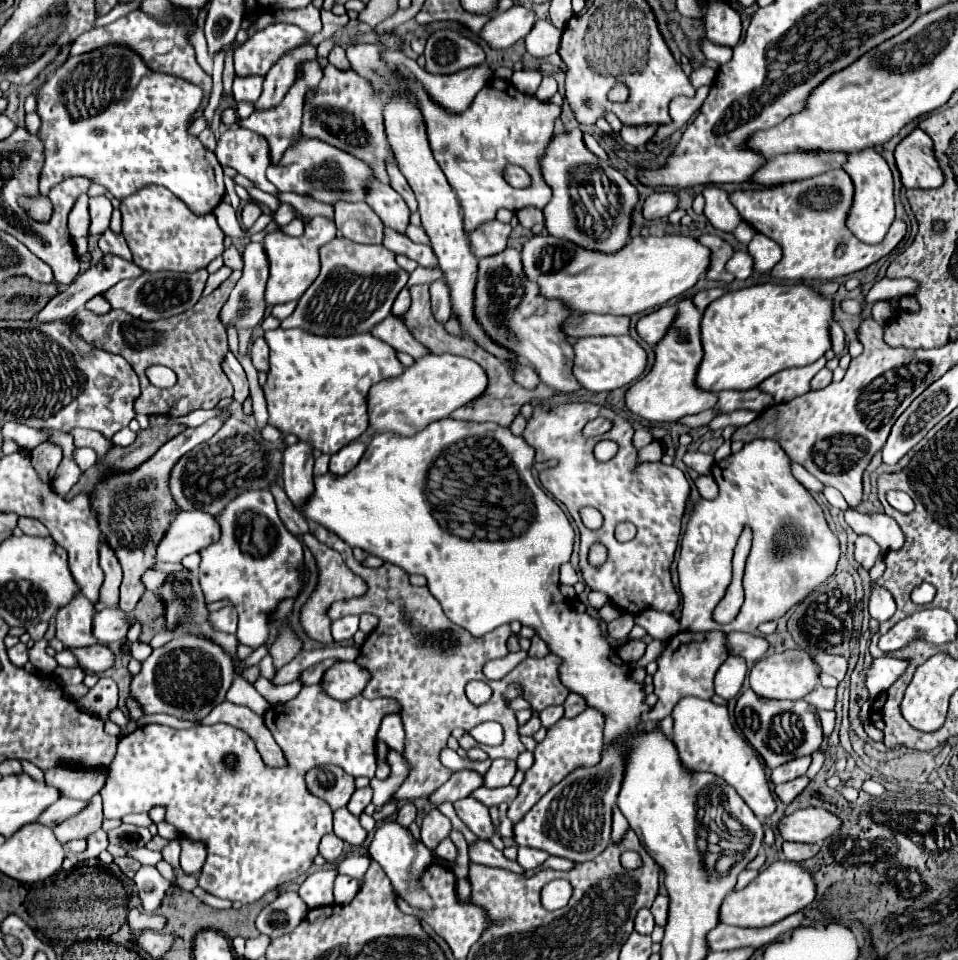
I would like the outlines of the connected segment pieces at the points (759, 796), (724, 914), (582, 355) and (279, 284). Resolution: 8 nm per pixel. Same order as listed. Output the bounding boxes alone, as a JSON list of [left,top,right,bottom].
[[672,696,776,820],[720,860,816,928],[574,336,648,392],[264,216,336,306]]

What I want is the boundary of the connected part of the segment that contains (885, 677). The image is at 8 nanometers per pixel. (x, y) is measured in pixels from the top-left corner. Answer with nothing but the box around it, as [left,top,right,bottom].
[866,656,908,698]

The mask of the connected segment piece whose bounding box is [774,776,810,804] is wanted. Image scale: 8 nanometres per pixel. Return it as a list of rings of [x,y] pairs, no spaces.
[[[800,776],[800,778],[794,778],[794,780],[790,780],[790,782],[778,784],[778,786],[774,788],[774,792],[776,792],[776,796],[778,796],[784,804],[790,804],[790,802],[808,786],[808,782],[810,782],[808,776]]]

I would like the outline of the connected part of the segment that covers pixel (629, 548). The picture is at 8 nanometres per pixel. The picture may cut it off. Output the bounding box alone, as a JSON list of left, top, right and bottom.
[524,402,690,614]

